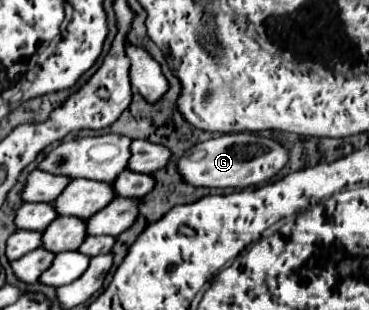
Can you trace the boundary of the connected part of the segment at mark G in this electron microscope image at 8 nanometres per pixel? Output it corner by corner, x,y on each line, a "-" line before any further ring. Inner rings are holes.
224,133
204,143
192,145
186,155
176,163
176,171
184,183
194,187
234,187
244,189
250,185
272,179
288,161
288,151
274,139
258,137
256,133

